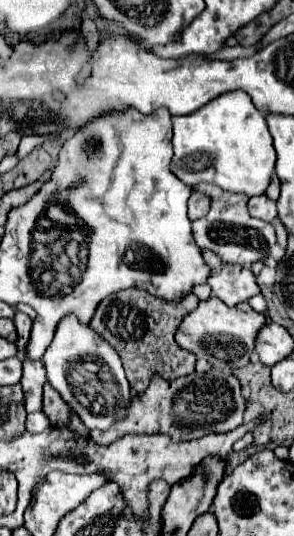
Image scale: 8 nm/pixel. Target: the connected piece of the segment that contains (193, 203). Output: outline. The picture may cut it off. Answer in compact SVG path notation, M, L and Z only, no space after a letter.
M192 192L192 196L188 198L188 218L198 220L206 216L208 210L210 210L210 198L202 192Z

